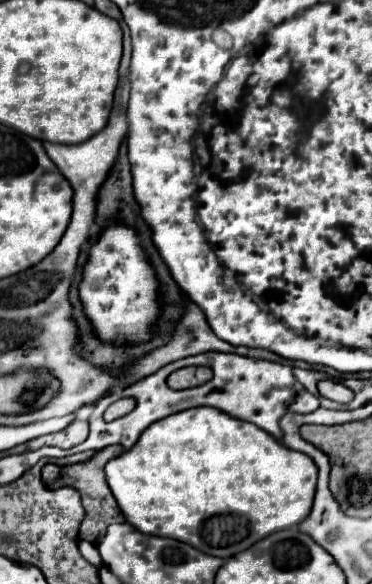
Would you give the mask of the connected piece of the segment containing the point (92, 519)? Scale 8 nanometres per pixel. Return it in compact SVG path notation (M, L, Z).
M107 446L103 450L99 450L91 460L81 462L81 464L73 464L73 466L55 466L55 464L47 464L41 474L43 474L43 484L47 488L59 488L59 486L71 486L81 494L83 500L83 508L85 508L85 518L81 522L79 528L79 538L87 540L91 544L99 544L103 540L103 534L107 530L107 526L111 526L113 522L123 522L125 516L121 514L107 482L105 482L105 474L103 468L109 460L113 460L115 456L119 456L123 452L121 446Z

